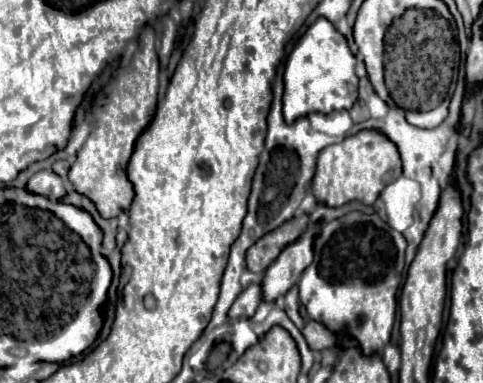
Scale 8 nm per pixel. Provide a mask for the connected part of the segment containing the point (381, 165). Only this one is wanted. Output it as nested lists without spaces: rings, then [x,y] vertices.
[[[360,130],[358,134],[346,136],[342,142],[332,144],[320,152],[316,176],[312,180],[312,192],[316,194],[318,202],[328,204],[328,206],[342,206],[350,200],[360,200],[362,204],[374,204],[376,198],[380,196],[380,192],[390,182],[394,182],[400,174],[402,174],[402,160],[400,160],[400,154],[396,152],[396,144],[392,144],[392,140],[388,140],[388,136],[384,136],[382,132]]]

